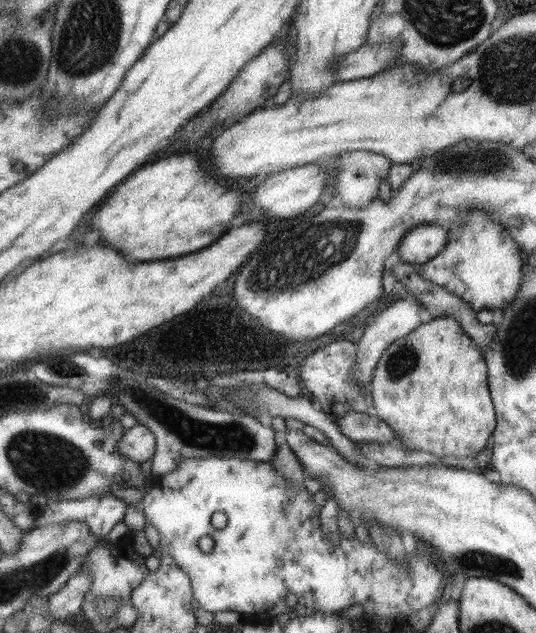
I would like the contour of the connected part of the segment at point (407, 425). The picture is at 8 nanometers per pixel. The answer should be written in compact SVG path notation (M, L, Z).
M451 316L434 317L386 347L373 368L368 388L376 416L387 424L399 444L408 450L428 452L442 459L473 459L481 452L495 427L495 412L487 389L483 353Z

